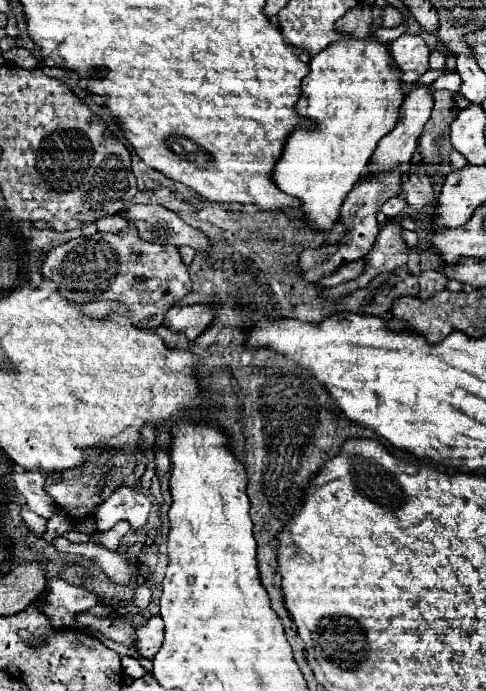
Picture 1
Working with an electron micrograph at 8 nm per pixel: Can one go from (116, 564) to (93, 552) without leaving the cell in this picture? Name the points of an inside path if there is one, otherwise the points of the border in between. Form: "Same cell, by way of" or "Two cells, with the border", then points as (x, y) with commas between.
Same cell, by way of (105, 557)

